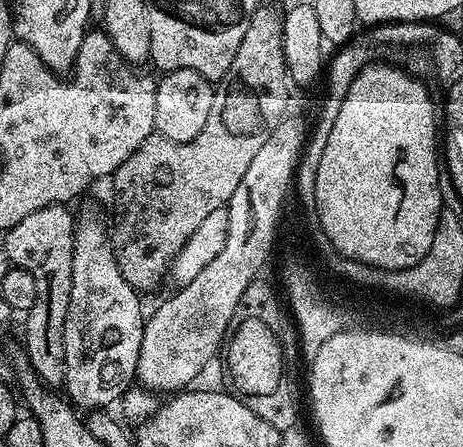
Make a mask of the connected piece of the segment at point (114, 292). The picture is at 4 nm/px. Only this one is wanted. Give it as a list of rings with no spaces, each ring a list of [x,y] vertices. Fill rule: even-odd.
[[[89,204],[75,216],[75,250],[71,254],[71,302],[67,306],[67,318],[63,322],[63,354],[65,355],[64,395],[70,404],[82,413],[96,409],[108,409],[124,397],[137,379],[139,346],[143,346],[143,330],[147,319],[141,313],[138,289],[132,288],[119,270],[119,262],[113,253],[111,228],[101,217],[95,205]]]

